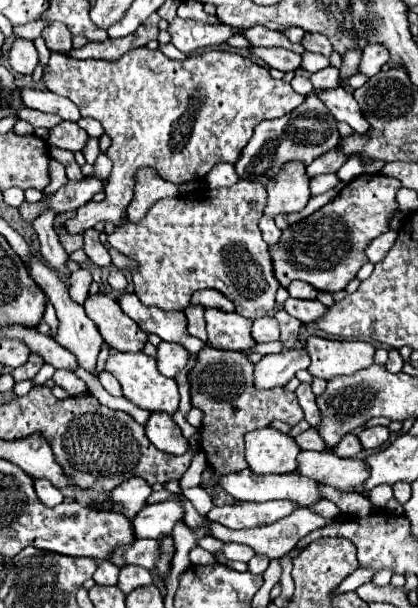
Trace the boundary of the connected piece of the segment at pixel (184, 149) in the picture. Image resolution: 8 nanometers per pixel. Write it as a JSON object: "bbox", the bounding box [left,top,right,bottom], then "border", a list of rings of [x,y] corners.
{"bbox":[42,48,304,234],"border":[[[150,48],[130,50],[118,60],[74,60],[66,58],[66,54],[52,52],[42,82],[50,92],[72,100],[84,118],[98,120],[104,132],[112,138],[106,154],[114,162],[114,168],[104,188],[106,198],[104,202],[90,202],[78,208],[76,216],[64,226],[70,234],[84,232],[100,220],[118,224],[134,198],[136,172],[140,168],[154,168],[160,178],[174,184],[200,180],[218,162],[236,164],[242,148],[250,142],[254,128],[262,120],[280,118],[304,102],[304,96],[296,94],[288,82],[274,80],[268,68],[246,56],[224,50],[198,52],[186,60],[170,60],[160,50]]]}

